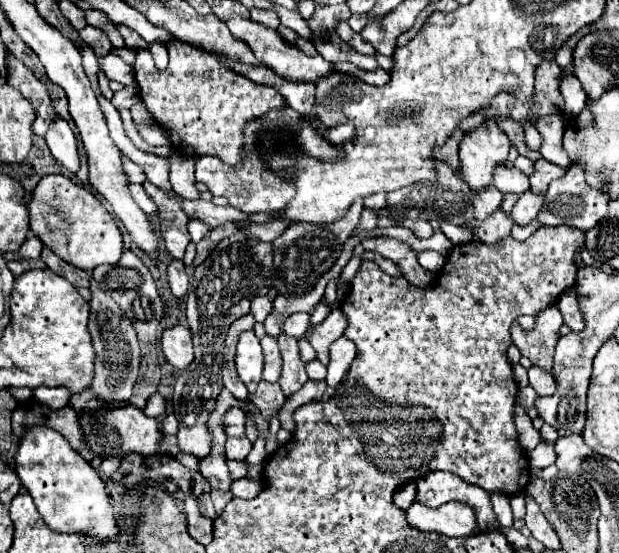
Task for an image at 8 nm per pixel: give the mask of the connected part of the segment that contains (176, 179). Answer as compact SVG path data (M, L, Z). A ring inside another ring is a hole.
M180 153L170 155L170 183L172 189L182 195L184 199L198 199L200 193L194 187L194 157L184 157Z

